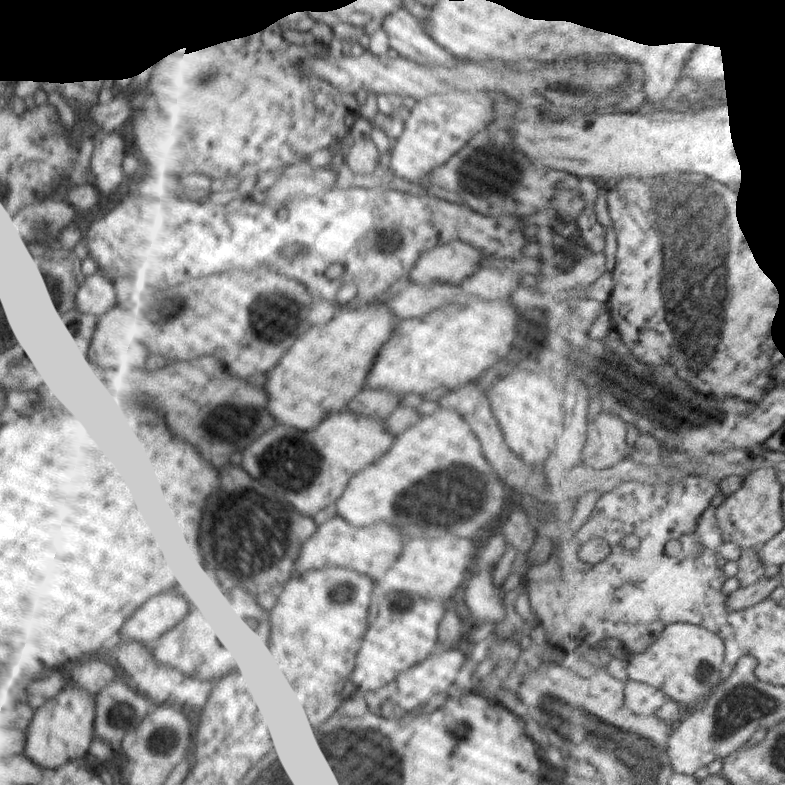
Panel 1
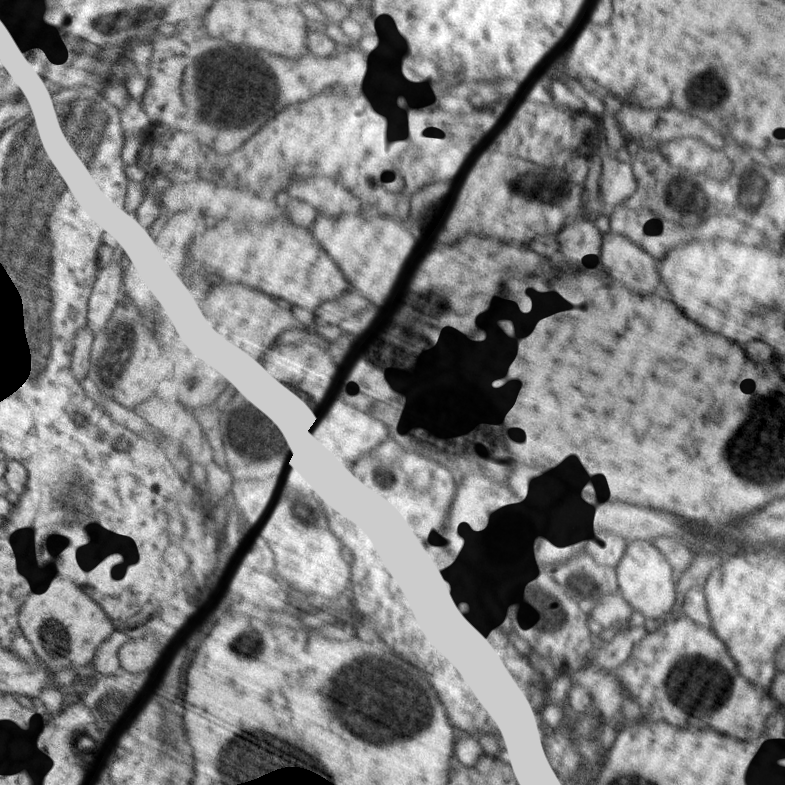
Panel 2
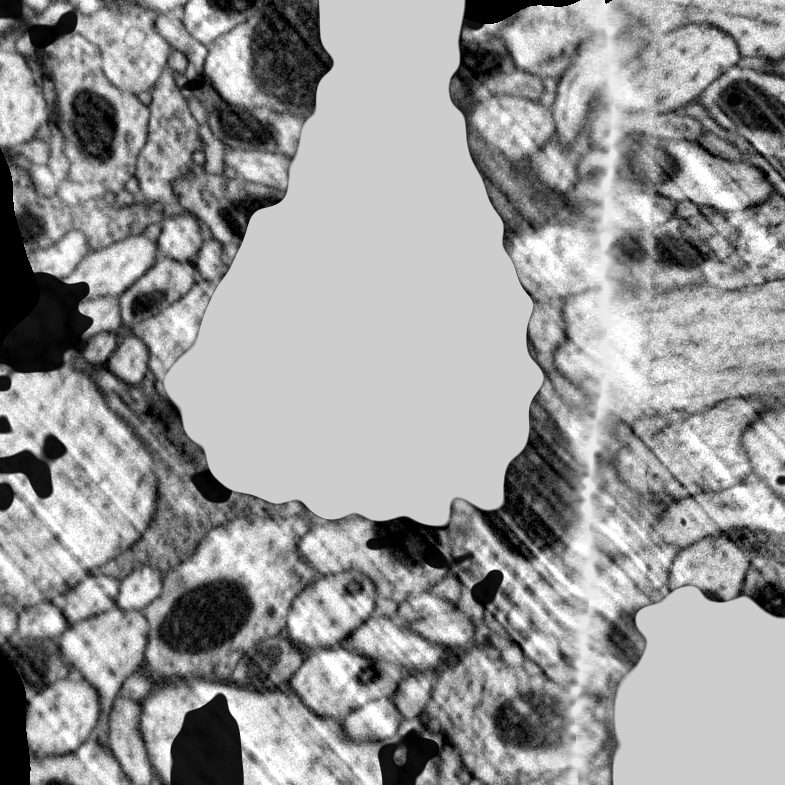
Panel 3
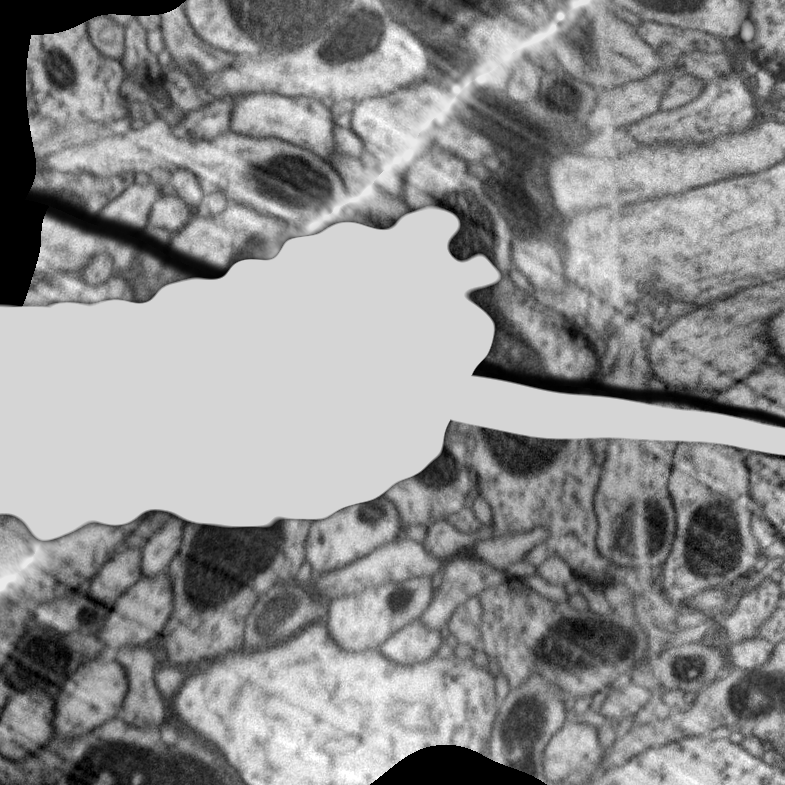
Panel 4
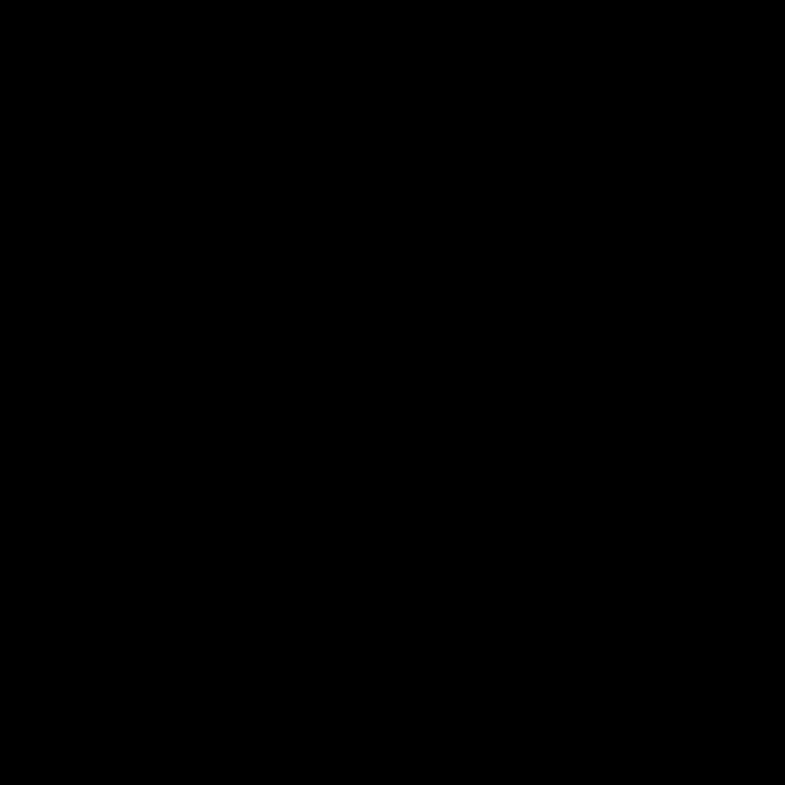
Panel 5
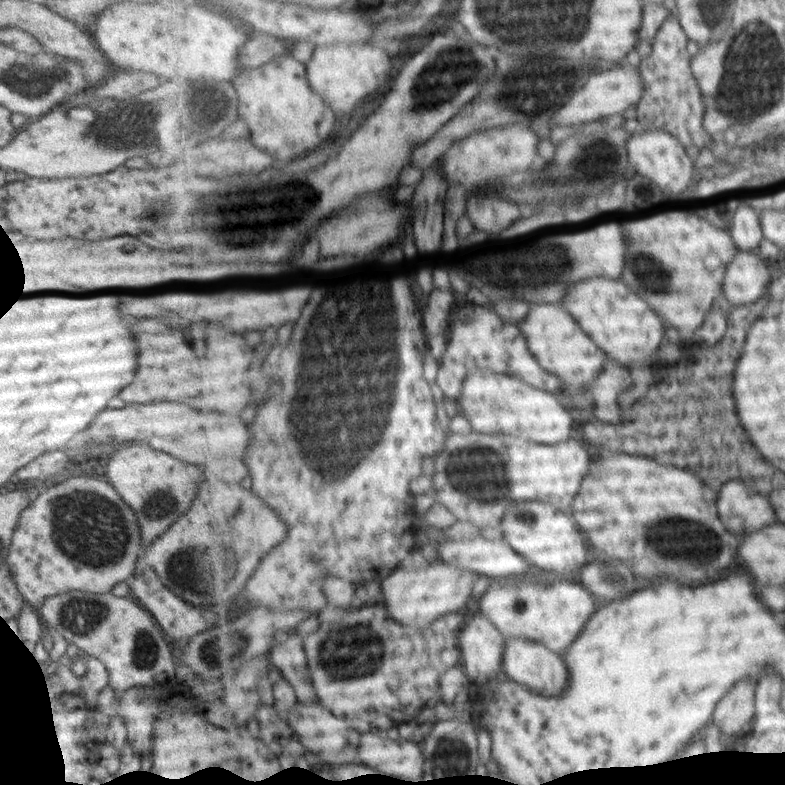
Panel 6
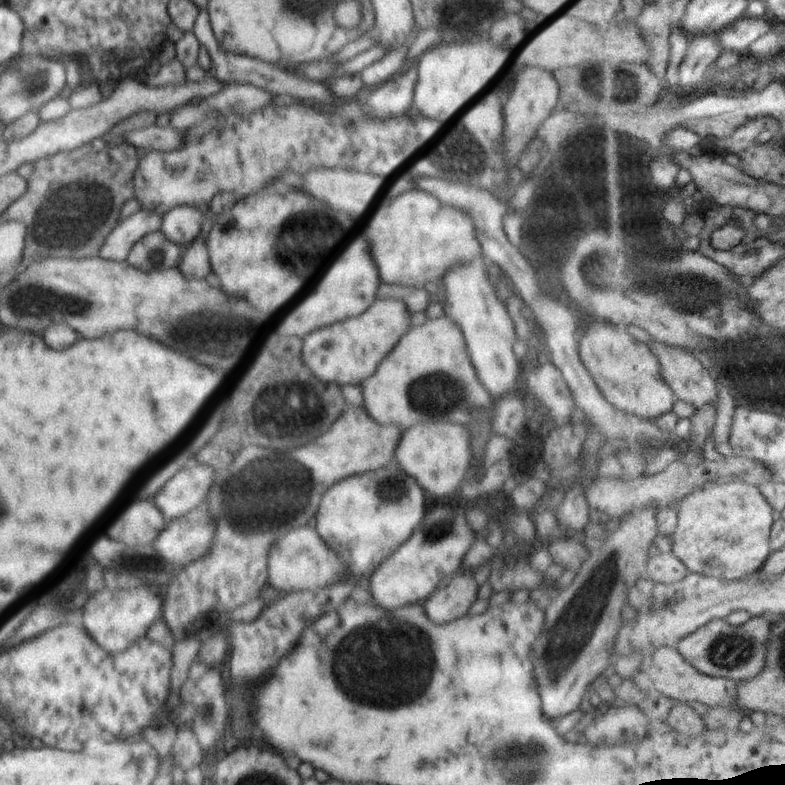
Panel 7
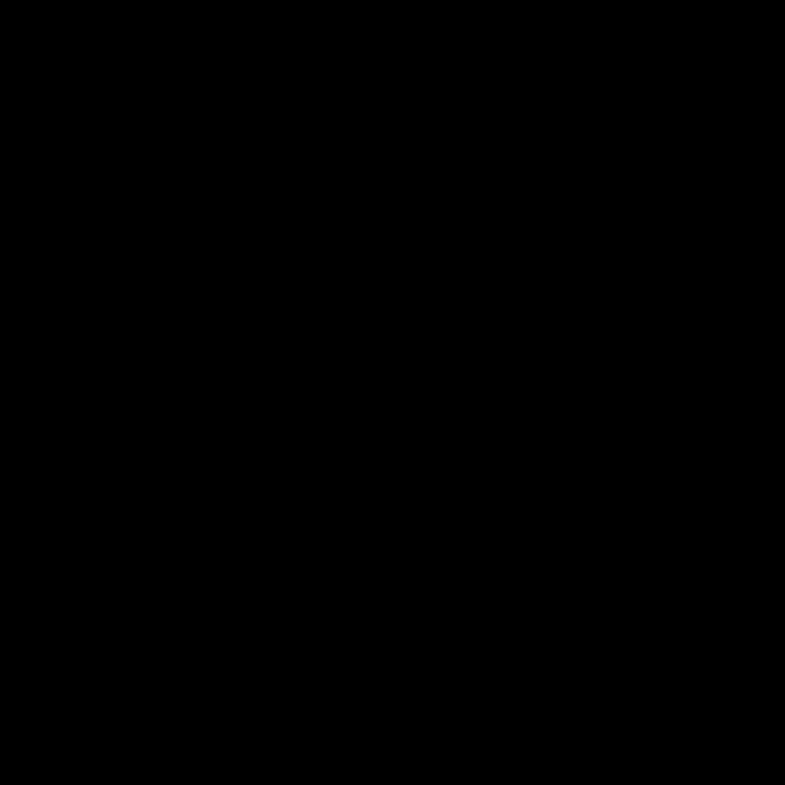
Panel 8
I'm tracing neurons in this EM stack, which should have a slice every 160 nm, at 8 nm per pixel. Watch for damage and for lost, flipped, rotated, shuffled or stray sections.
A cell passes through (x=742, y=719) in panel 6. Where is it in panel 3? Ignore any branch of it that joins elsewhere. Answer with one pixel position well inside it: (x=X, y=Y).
(x=124, y=743)

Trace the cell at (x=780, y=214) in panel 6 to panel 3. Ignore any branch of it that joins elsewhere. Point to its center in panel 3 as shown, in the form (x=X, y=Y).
(x=101, y=315)

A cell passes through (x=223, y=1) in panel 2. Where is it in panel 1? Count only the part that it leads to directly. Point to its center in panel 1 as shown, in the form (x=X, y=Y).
(x=438, y=126)

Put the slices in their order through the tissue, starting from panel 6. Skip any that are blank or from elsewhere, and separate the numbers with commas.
6, 3, 4, 7, 1, 2

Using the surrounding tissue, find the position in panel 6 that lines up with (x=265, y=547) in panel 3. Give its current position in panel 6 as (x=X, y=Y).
(x=591, y=464)

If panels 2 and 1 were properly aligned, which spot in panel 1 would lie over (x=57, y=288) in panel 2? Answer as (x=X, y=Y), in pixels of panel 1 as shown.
(x=667, y=332)

